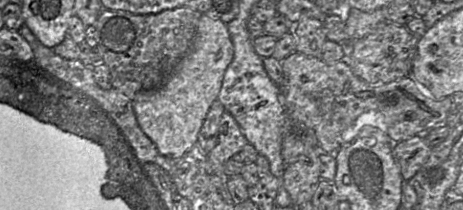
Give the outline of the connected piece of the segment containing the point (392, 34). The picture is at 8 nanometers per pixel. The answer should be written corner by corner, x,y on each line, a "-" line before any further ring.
385,22
366,37
344,44
346,55
341,61
348,64
353,73
369,84
387,84
411,74
417,54
419,38
405,25

